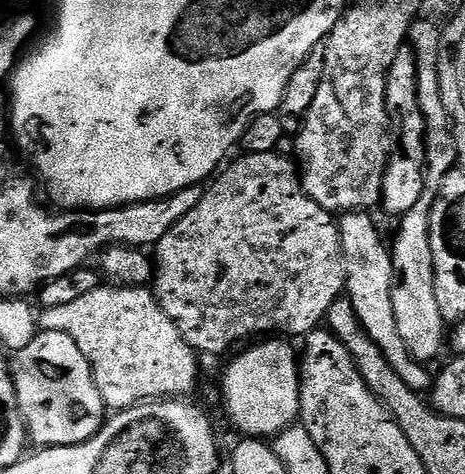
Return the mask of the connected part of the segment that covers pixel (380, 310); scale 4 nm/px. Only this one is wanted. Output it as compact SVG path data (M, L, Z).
M368 211L347 212L340 217L337 229L341 235L341 253L345 267L345 292L355 306L355 314L365 333L383 350L383 358L391 362L391 370L411 386L411 390L425 394L432 389L434 373L428 372L426 365L417 360L407 350L407 342L399 335L395 323L395 306L391 306L391 286L393 285L393 254L388 243L381 244L381 232Z

